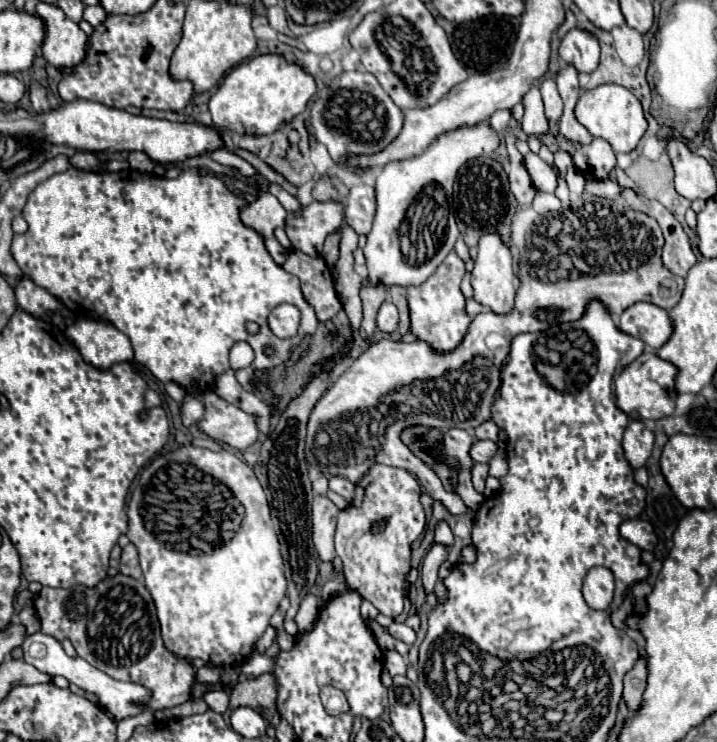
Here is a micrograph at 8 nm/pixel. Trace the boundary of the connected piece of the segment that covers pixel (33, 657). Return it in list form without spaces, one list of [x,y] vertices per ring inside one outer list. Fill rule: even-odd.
[[[35,632],[31,636],[25,638],[23,642],[23,660],[27,664],[33,664],[39,672],[45,672],[49,676],[63,676],[67,678],[71,684],[79,686],[85,692],[93,692],[99,696],[101,708],[105,708],[105,712],[113,718],[113,720],[123,720],[127,716],[135,716],[143,710],[147,710],[147,696],[151,696],[151,692],[147,692],[147,688],[143,688],[141,684],[131,684],[131,682],[121,682],[121,680],[113,680],[111,676],[107,676],[105,672],[97,670],[95,666],[91,666],[89,662],[85,662],[83,658],[71,658],[63,652],[61,644],[53,638],[47,636],[43,632]]]

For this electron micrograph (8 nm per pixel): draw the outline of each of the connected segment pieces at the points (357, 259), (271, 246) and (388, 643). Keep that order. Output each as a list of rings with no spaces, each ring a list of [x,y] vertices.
[[[359,236],[357,249],[354,251],[354,269],[363,278],[367,278],[366,261],[363,253],[363,248],[366,244],[366,236]]]
[[[265,192],[265,194],[259,194],[257,202],[245,206],[241,210],[241,220],[255,228],[267,242],[267,250],[269,254],[273,256],[273,260],[279,264],[279,260],[285,260],[287,258],[287,250],[277,242],[277,238],[273,236],[273,228],[285,228],[285,222],[287,222],[287,212],[285,208],[279,204],[279,200]]]
[[[375,620],[369,622],[369,627],[380,647],[393,648],[393,650],[397,650],[399,654],[407,656],[407,652],[409,652],[409,650],[405,650],[405,644],[403,644],[401,640],[395,640],[395,638],[391,638],[386,628],[382,627]]]

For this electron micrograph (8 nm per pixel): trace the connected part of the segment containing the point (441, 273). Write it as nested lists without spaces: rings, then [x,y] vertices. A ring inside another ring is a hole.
[[[451,252],[443,260],[443,264],[439,264],[439,268],[423,284],[419,284],[417,288],[415,286],[407,288],[411,334],[417,340],[427,342],[439,354],[447,354],[447,352],[455,350],[461,344],[461,340],[467,334],[467,328],[471,324],[471,318],[465,312],[465,298],[459,290],[463,274],[465,274],[463,260],[455,252]]]

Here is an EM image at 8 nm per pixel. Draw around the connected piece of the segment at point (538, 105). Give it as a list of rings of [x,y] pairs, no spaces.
[[[531,88],[527,96],[521,98],[521,104],[524,106],[524,116],[521,121],[521,127],[526,134],[535,134],[543,136],[547,132],[547,118],[543,114],[543,102],[539,88]]]

